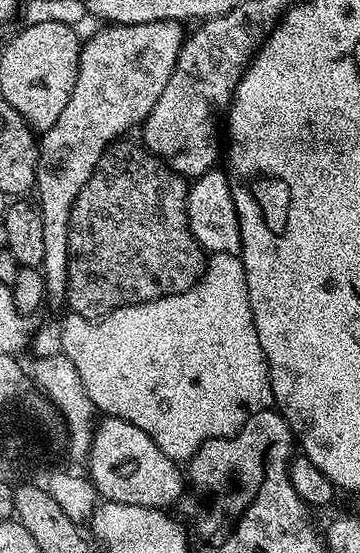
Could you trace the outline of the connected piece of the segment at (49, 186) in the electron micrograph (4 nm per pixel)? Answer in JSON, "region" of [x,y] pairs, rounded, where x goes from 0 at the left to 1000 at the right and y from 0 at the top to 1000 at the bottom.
{"region":[[[431,38],[381,45],[303,43],[278,51],[289,52],[272,54],[247,74],[242,69],[222,83],[217,143],[206,150],[194,186],[183,186],[172,208],[161,208],[150,230],[119,241],[106,255],[111,278],[100,304],[94,356],[111,373],[117,432],[128,438],[117,492],[122,535],[136,553],[142,550],[175,553],[189,535],[194,382],[206,374],[206,360],[217,360],[217,345],[239,338],[239,324],[261,316],[261,302],[272,302],[272,288],[283,288],[300,264],[325,251],[342,250],[353,242],[344,239],[364,226],[386,228],[417,208],[428,186],[439,186],[450,165],[461,165],[461,150],[472,150],[472,136],[483,128],[500,89],[517,72],[514,47],[494,38]]]}

